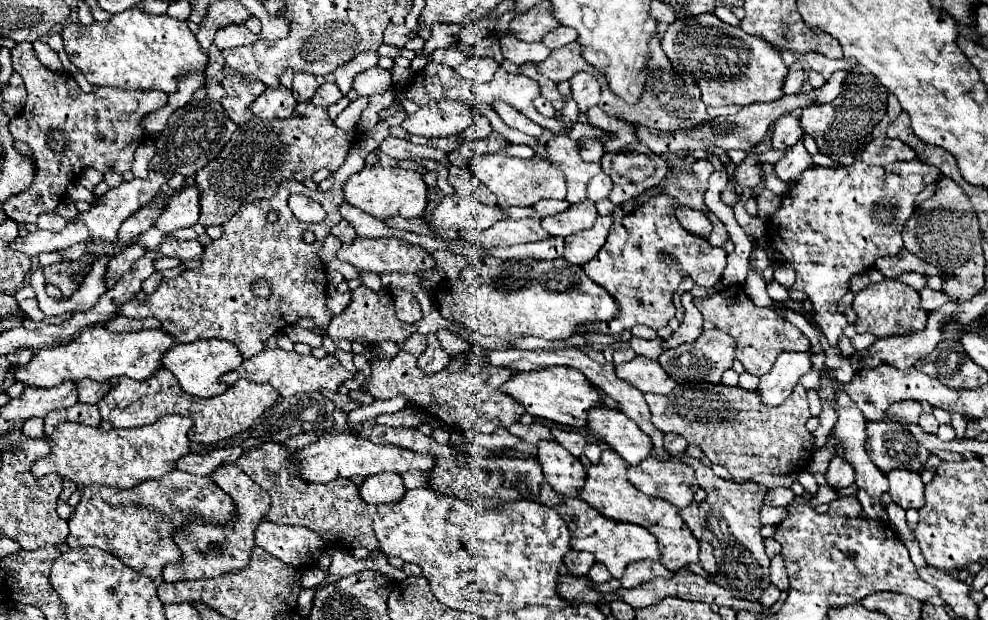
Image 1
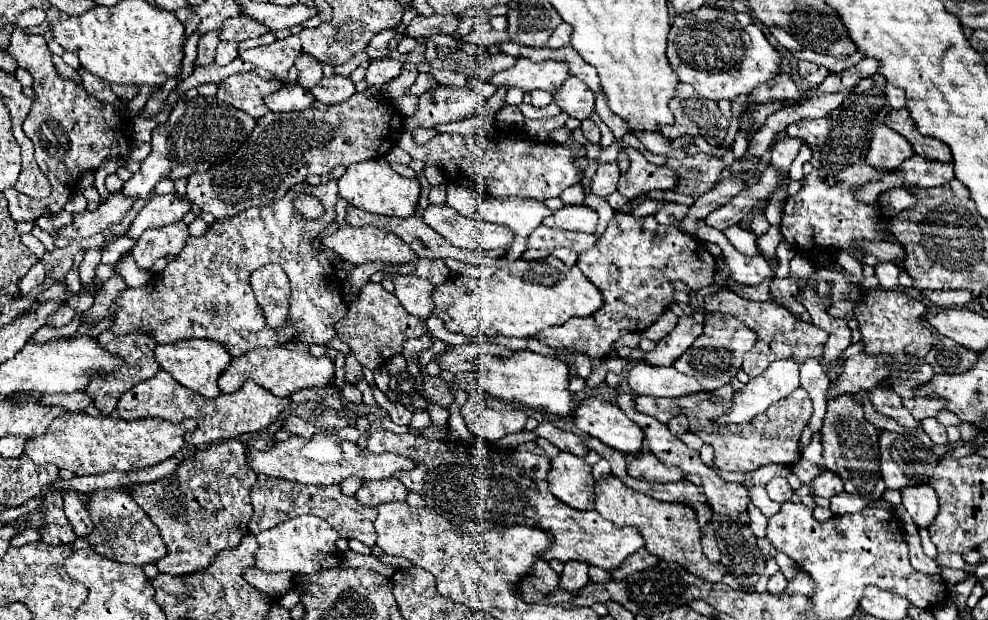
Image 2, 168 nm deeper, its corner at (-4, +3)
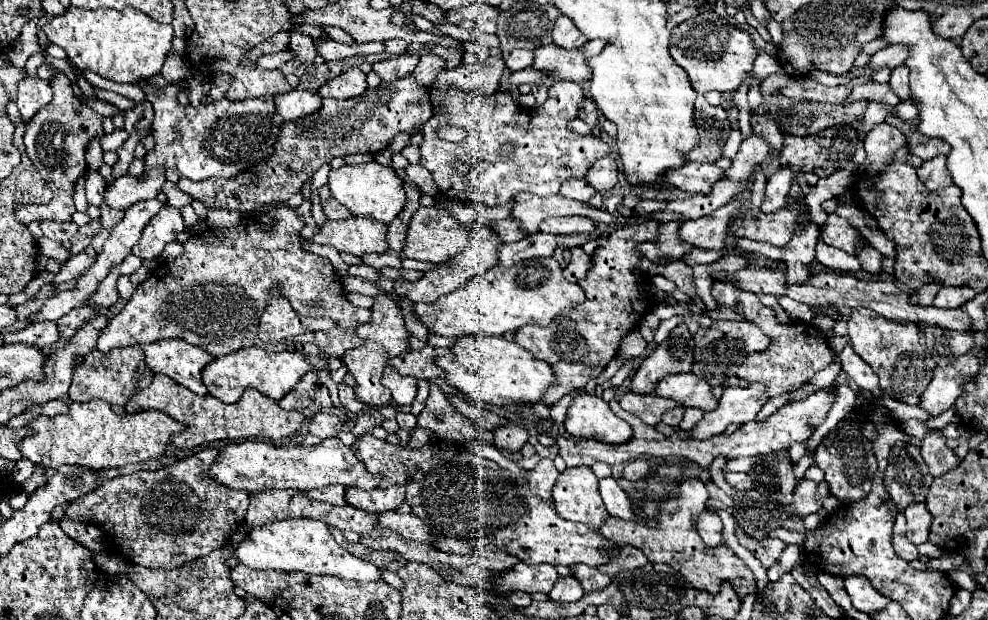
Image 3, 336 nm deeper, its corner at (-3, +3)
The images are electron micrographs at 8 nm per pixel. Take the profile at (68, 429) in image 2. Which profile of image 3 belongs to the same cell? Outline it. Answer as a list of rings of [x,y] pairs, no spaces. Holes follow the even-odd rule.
[[[91,400],[87,404],[69,404],[67,414],[59,416],[39,416],[29,422],[31,436],[25,436],[17,448],[25,458],[43,468],[59,468],[63,464],[75,464],[93,470],[117,468],[133,462],[145,462],[159,458],[171,434],[183,430],[183,424],[175,422],[171,416],[155,410],[141,410],[135,414],[117,416],[109,402]]]

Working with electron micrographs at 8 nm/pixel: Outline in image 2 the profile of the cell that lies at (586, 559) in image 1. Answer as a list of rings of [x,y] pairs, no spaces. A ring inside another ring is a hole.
[[[566,562],[564,572],[560,574],[560,586],[566,592],[578,592],[588,584],[588,564],[586,562]]]

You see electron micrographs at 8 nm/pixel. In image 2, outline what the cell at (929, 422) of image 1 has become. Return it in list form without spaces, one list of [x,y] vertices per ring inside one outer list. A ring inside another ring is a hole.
[[[924,418],[922,420],[922,428],[924,432],[932,438],[932,444],[948,444],[948,438],[946,438],[946,428],[936,420],[936,418]]]

